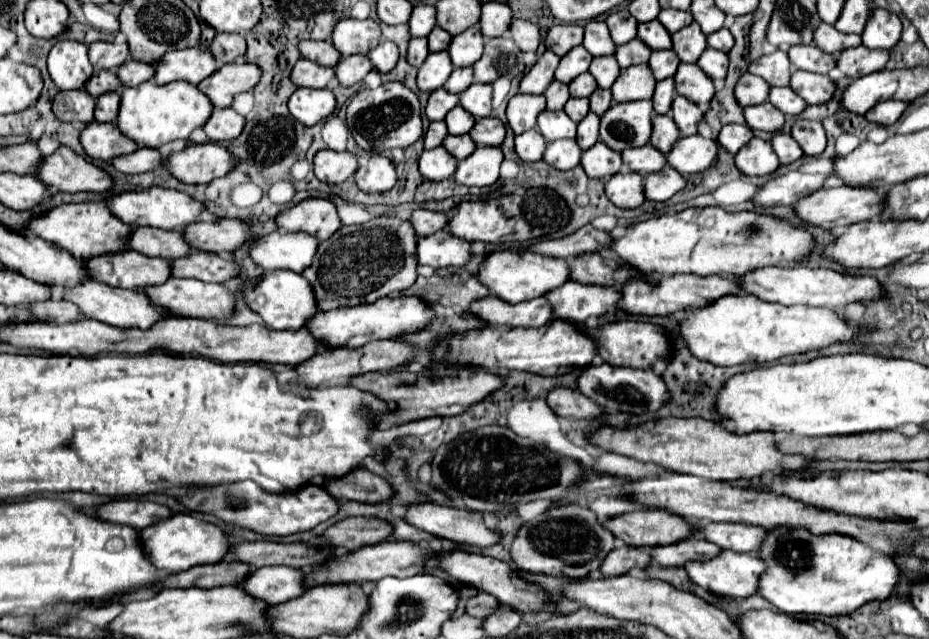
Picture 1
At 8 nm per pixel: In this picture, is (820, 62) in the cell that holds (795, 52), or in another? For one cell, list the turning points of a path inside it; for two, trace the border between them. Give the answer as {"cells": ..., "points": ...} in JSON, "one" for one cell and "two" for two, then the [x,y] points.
{"cells":"one","points":[[818,68]]}

